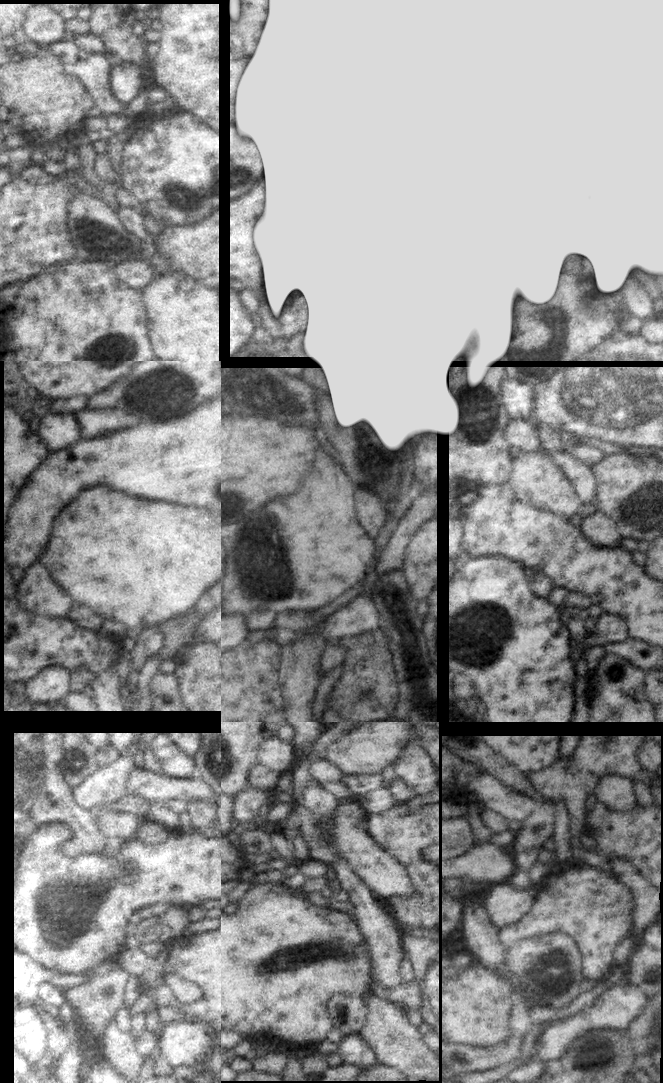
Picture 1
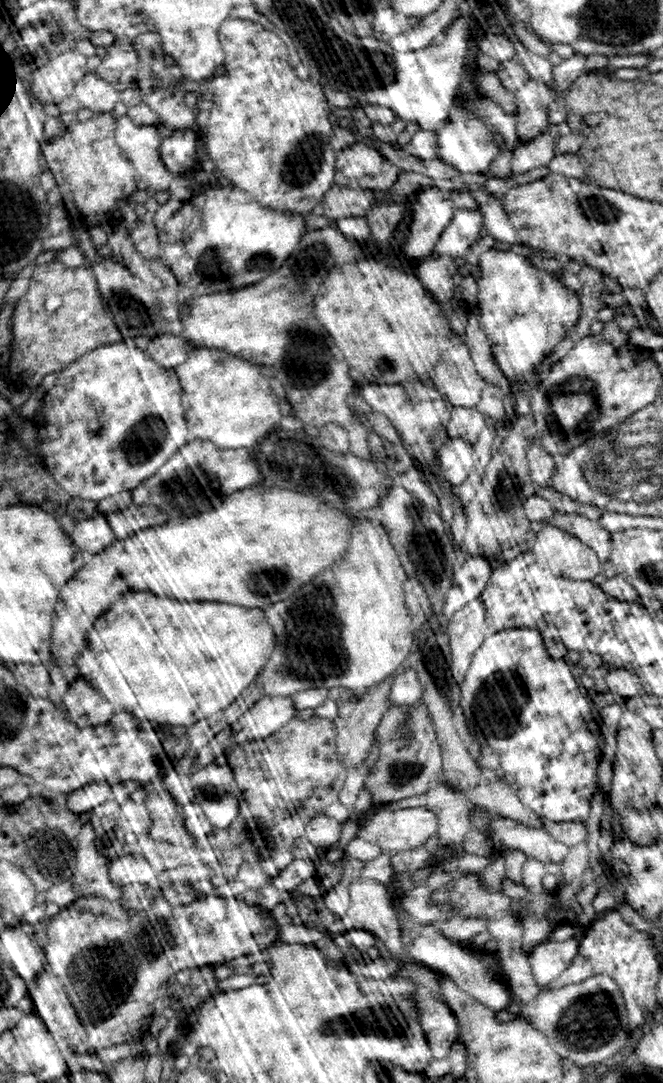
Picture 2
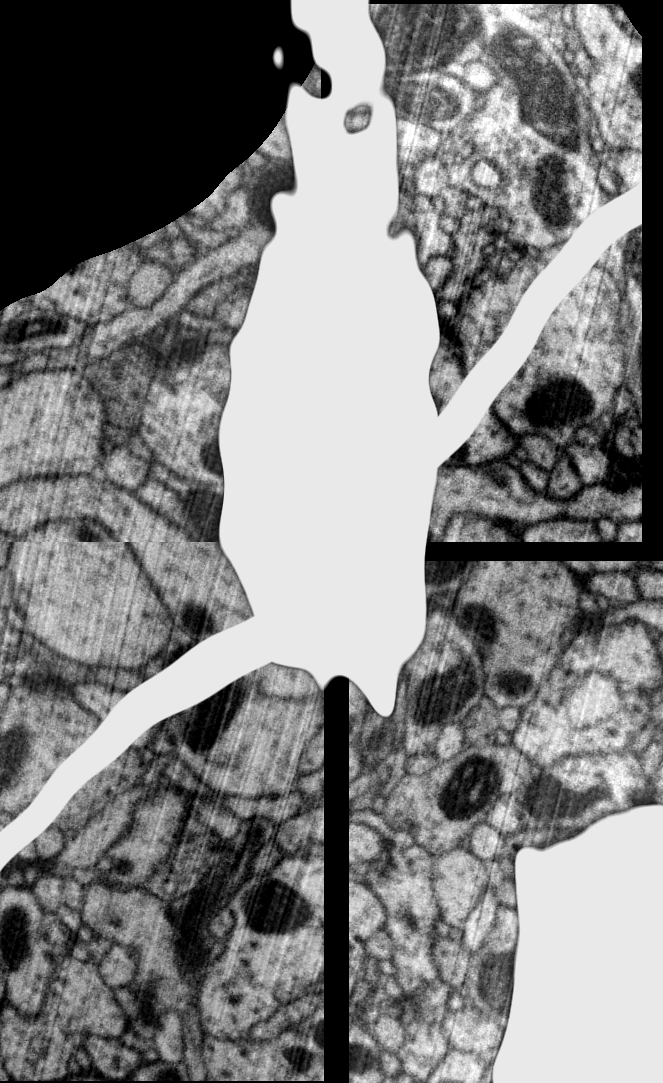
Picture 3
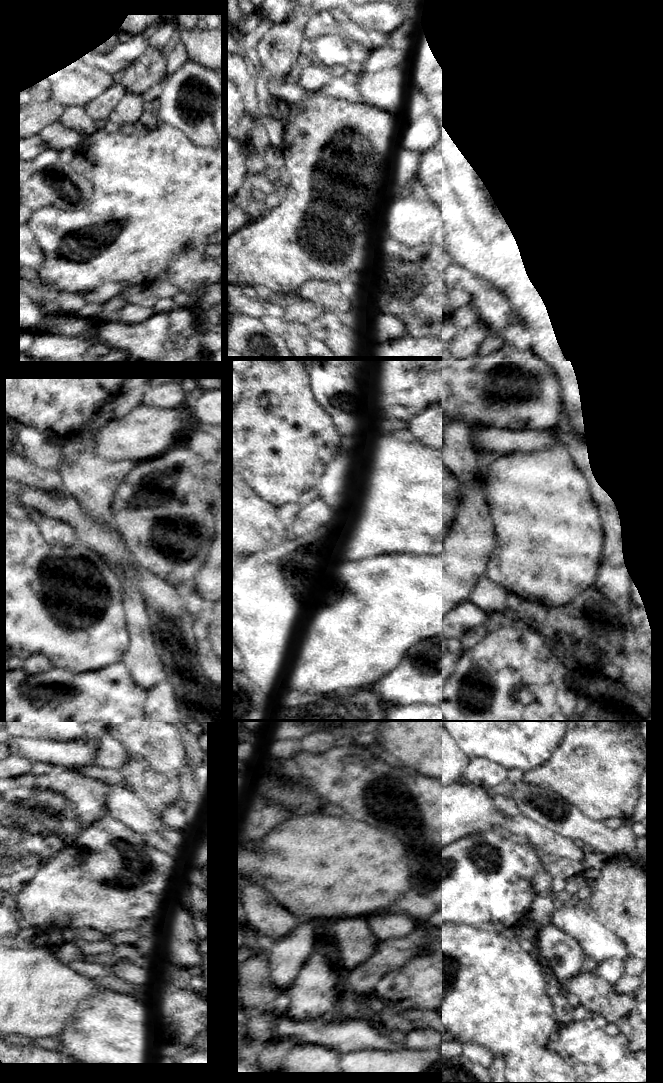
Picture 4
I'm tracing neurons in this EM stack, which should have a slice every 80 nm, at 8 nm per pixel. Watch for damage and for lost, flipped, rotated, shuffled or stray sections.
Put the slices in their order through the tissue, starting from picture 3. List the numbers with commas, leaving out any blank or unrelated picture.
3, 1, 2, 4

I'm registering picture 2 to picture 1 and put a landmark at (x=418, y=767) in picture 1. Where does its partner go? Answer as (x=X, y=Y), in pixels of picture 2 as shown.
(x=460, y=844)

